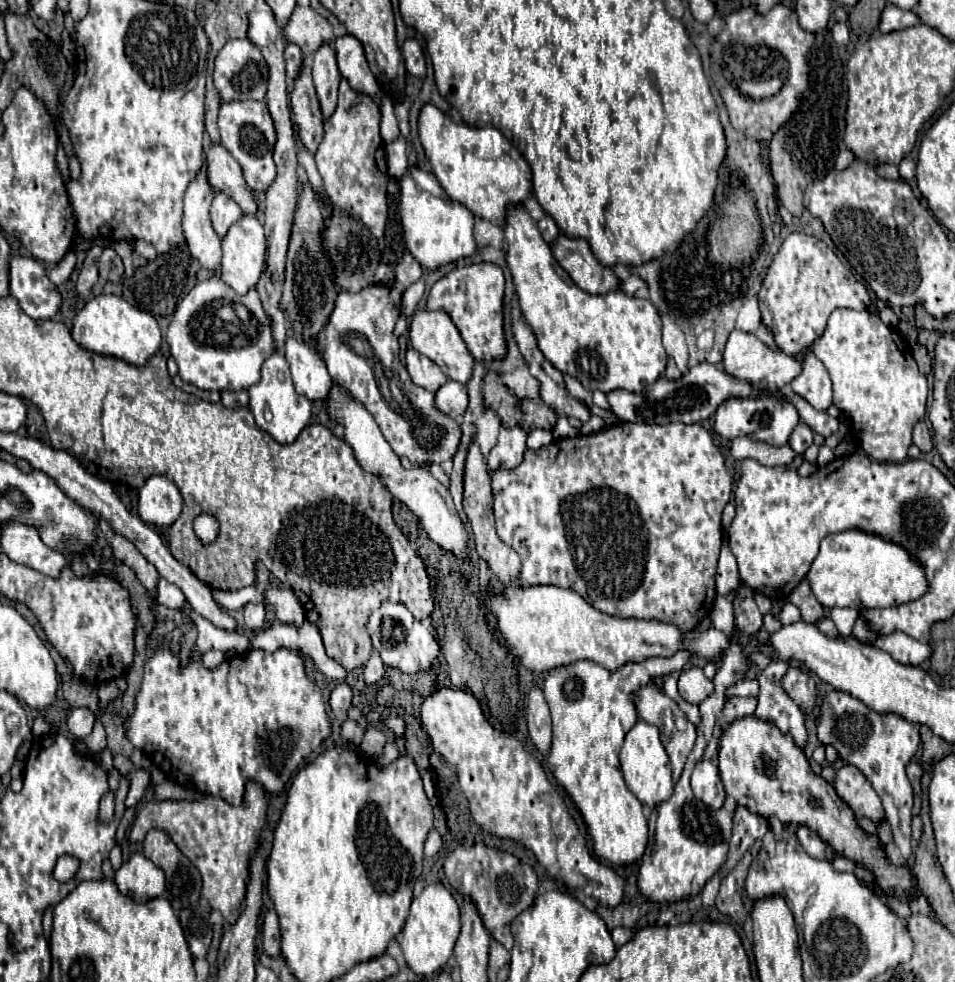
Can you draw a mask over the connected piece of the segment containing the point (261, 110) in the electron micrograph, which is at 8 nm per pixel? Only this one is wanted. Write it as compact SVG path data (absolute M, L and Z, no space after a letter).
M256 100L222 102L220 114L218 114L218 128L222 136L222 146L240 164L250 190L266 192L266 188L274 182L274 176L276 176L276 166L272 160L276 132L274 132L274 124L266 108L266 102L256 102Z

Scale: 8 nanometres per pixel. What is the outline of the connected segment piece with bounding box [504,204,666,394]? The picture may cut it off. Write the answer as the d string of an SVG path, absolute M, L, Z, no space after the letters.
M512 204L506 208L504 240L508 244L506 264L514 278L520 308L538 340L538 348L554 368L558 368L562 374L570 374L584 388L602 390L606 394L616 388L642 392L646 386L658 380L666 368L666 350L662 346L660 314L654 304L650 304L650 300L624 296L622 290L610 290L606 294L588 294L580 290L554 260L550 246L544 242L536 222L530 218L524 204Z

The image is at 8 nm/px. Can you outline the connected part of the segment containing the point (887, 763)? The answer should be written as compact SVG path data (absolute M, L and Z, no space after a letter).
M830 690L822 704L822 716L818 722L818 740L824 746L832 744L844 762L854 764L864 772L864 776L870 780L870 784L874 786L874 790L882 800L882 806L886 810L886 820L892 826L894 844L898 846L902 856L908 862L912 862L914 858L912 830L910 830L912 786L906 776L906 766L916 754L920 744L920 734L914 728L914 724L896 714L878 714L854 696L846 692Z

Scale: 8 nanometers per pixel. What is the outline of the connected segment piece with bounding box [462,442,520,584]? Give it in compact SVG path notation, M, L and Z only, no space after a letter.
M470 442L468 454L466 454L466 464L464 464L464 512L470 520L474 540L478 544L478 554L484 558L492 570L492 574L506 584L506 580L514 580L520 574L520 556L514 548L504 544L494 528L494 514L492 514L492 488L490 488L490 474L486 470L484 456L480 452L478 442Z

